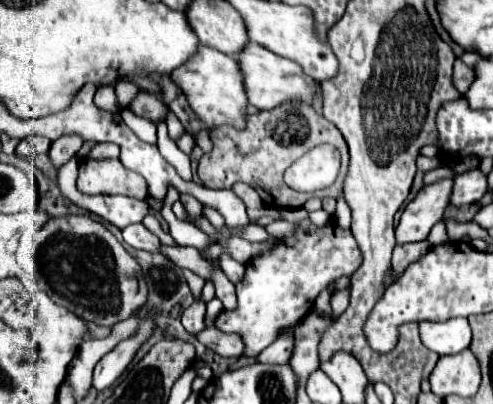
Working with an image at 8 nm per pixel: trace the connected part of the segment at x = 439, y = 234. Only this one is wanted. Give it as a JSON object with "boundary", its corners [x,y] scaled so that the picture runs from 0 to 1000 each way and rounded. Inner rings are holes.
{"boundary":[[[884,554],[868,584],[868,599],[876,609],[897,609],[909,599],[909,579],[905,579],[905,559],[901,554]]]}

